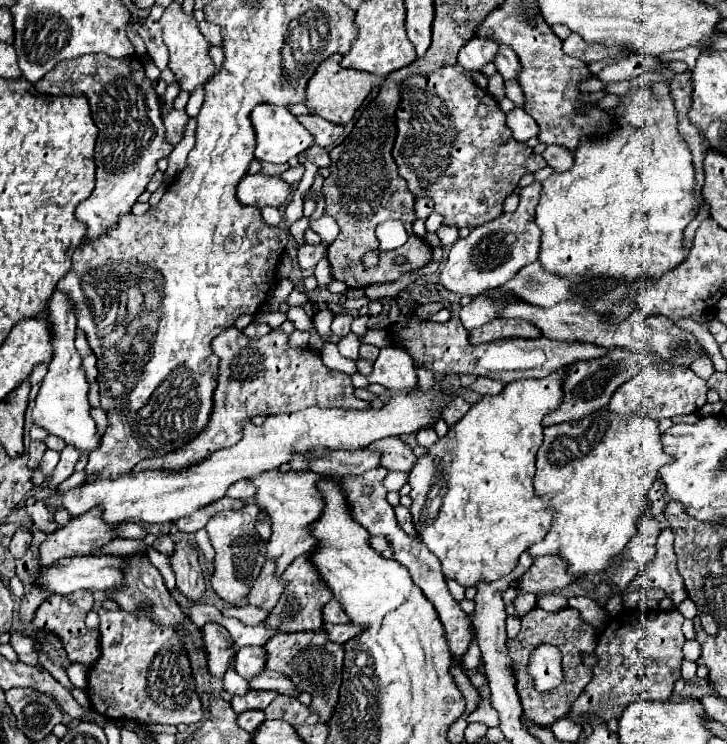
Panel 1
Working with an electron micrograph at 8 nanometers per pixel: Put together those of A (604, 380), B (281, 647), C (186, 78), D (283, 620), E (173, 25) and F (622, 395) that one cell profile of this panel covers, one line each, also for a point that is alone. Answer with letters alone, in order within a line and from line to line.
A
B
C E
D
F

